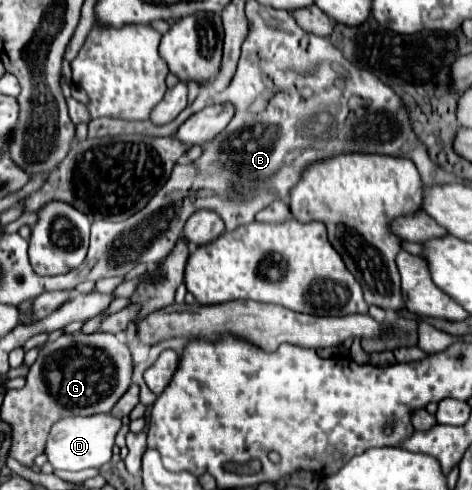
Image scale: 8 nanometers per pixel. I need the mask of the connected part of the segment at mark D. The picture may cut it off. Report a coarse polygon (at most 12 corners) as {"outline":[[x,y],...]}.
{"outline":[[110,414],[64,418],[46,456],[54,470],[100,468],[122,422]]}

